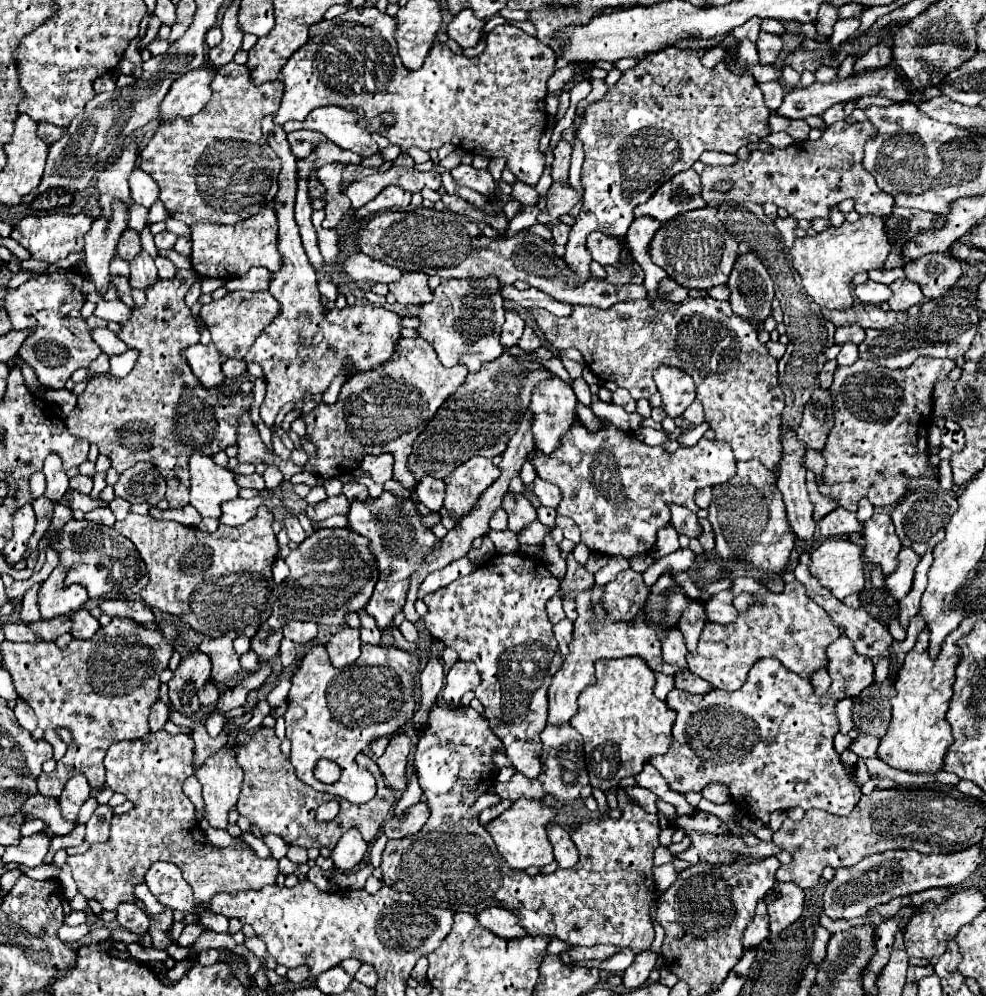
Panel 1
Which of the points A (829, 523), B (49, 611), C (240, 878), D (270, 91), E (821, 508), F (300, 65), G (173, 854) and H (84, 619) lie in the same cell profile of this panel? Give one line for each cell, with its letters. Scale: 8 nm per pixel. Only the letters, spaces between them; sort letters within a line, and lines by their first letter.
A
B
C G
D
E
F
H

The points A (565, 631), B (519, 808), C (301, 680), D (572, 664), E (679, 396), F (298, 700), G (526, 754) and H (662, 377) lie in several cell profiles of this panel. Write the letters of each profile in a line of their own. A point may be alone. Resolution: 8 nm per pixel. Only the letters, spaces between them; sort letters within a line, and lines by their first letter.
A
B
C F
D
E H
G

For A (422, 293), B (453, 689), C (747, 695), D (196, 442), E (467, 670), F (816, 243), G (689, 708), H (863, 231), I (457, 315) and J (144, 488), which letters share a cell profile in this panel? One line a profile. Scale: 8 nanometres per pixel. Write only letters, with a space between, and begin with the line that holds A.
A
B E
C G
D
F H
I
J

